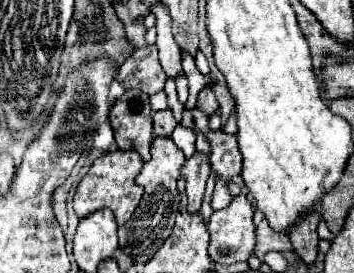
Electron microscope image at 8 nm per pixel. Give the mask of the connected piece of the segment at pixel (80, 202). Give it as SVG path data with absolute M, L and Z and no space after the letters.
M117 149L117 151L105 153L103 157L95 159L95 163L89 167L87 175L81 179L81 183L75 191L75 197L73 197L75 215L79 219L83 219L83 217L91 215L93 211L107 207L107 209L113 211L117 225L119 227L125 225L131 219L131 215L137 209L137 205L141 201L141 195L143 195L141 187L135 183L135 177L139 175L141 167L143 167L143 161L137 155L137 151L133 151L133 149L127 149L127 151Z

